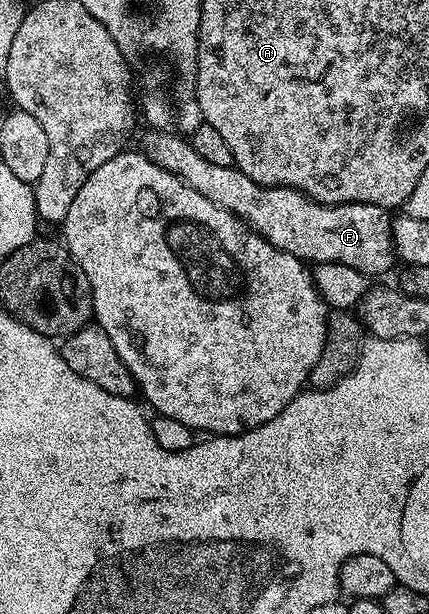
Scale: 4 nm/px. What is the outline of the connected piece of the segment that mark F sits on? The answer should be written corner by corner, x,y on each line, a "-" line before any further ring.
163,130
158,134
152,135
155,137
148,142
147,148
145,147
145,155
148,156
157,166
169,170
174,176
178,176
179,179
184,180
189,187
193,190
197,190
197,194
205,194
205,198
209,198
209,202
217,202
217,206
221,206
225,210
232,212
238,220
242,220
243,223
248,224
248,226
250,226
258,236
264,236
264,238
273,246
277,246
281,250
293,254
299,260
304,262
312,262
311,260
315,260
314,263
316,265
337,262
341,266
353,266
357,271
364,273
371,278
381,275
382,272
389,271
391,263
396,263
397,257
395,255
395,243
391,241
391,226
393,220
389,215
388,209
378,208
375,204
318,204
315,200
311,200
308,196
304,196
303,193
293,190
292,188
274,188
273,186
258,184
257,182
253,182
253,178
249,178
239,168
234,166
230,168
226,168
225,166
213,166
213,162
205,162
205,158
201,158
201,156
193,150
190,139
184,138
182,135
176,134
174,131
172,132
173,133
171,133
171,130

